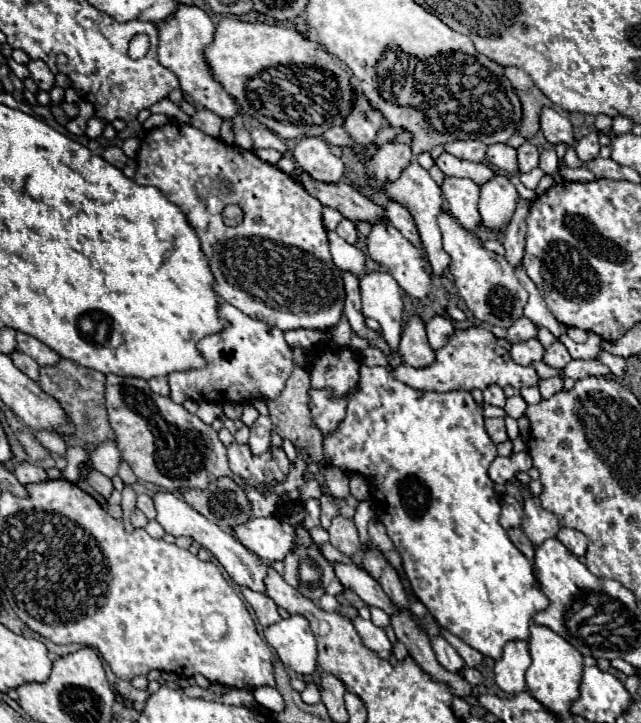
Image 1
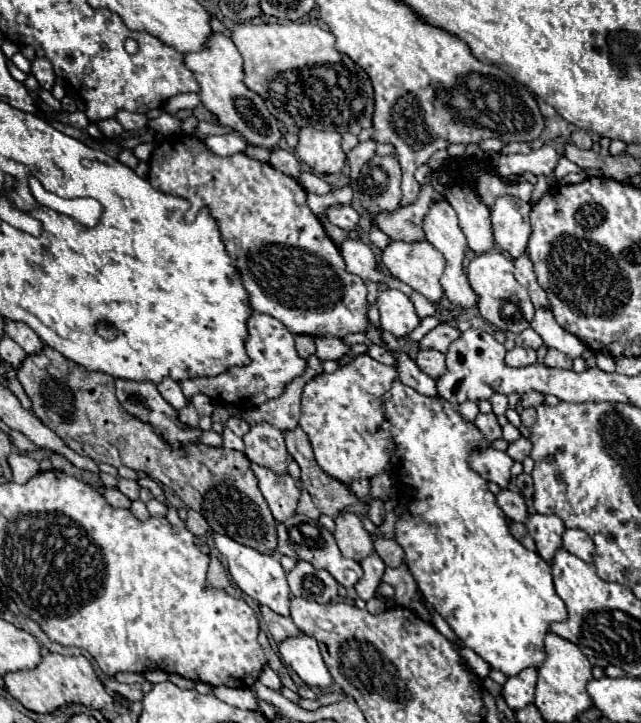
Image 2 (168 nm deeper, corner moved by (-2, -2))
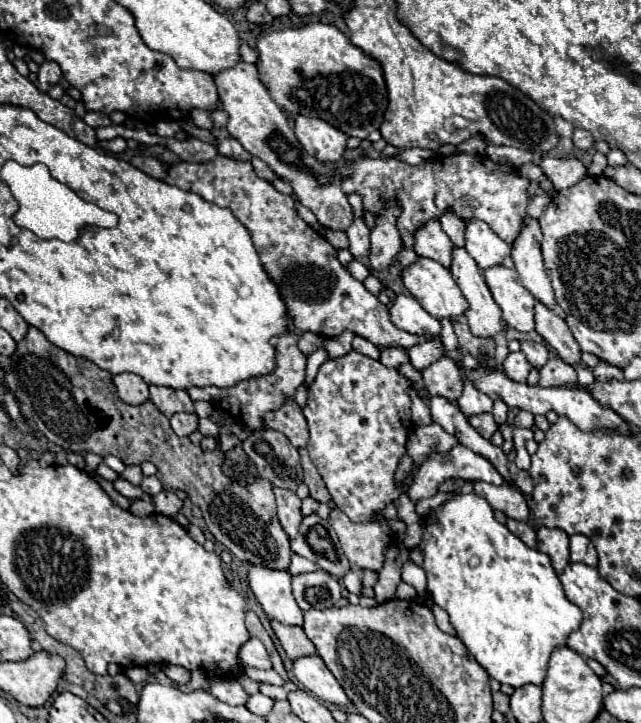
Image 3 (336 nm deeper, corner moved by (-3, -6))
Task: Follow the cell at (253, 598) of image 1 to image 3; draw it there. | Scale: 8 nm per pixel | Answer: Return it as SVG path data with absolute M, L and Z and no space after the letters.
M271 620L271 628L273 628L277 640L281 642L283 650L287 652L287 656L291 660L317 652L315 646L311 644L311 640L305 636L303 628L299 628L299 626L287 626L287 624L281 624L277 620Z

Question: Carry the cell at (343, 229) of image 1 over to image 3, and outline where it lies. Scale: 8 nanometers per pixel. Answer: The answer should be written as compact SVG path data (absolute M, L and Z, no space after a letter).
M237 62L233 68L213 74L213 82L217 86L223 112L227 112L229 116L227 132L235 140L239 140L249 154L259 156L265 164L269 164L279 178L291 182L297 198L317 216L319 224L331 230L347 230L353 222L353 210L347 196L341 192L339 180L333 176L333 164L319 162L301 148L293 130L287 124L285 114L271 100L265 86L259 82L255 64Z

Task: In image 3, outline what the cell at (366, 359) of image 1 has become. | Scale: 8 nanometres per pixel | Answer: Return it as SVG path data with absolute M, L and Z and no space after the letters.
M385 348L385 350L381 350L379 362L383 362L383 366L387 366L387 368L399 368L401 364L409 362L409 356L407 356L407 352L403 352L399 348Z

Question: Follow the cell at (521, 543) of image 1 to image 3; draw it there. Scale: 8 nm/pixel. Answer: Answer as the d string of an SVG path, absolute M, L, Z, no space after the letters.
M507 520L507 528L521 538L529 548L535 548L535 530L527 524L527 522L519 522L519 520Z

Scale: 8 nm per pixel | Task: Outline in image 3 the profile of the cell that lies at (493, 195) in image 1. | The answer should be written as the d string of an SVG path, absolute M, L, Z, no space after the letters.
M523 218L523 226L511 244L511 258L523 286L545 306L557 308L541 258L541 228L535 218Z

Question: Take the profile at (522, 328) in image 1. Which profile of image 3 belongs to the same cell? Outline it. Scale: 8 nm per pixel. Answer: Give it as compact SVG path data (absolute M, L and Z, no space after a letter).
M523 340L521 342L521 352L527 356L531 366L541 368L547 358L549 358L549 348L543 342L533 342L533 340Z

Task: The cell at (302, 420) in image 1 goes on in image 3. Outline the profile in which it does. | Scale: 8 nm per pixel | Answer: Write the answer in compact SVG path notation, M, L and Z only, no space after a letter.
M299 448L299 454L301 454L301 466L303 466L303 472L305 472L303 482L307 484L311 498L315 498L317 502L329 504L329 502L331 502L331 496L329 496L329 492L327 492L327 488L325 488L325 484L323 484L321 476L319 476L319 472L317 472L315 464L311 462L311 458L309 458L307 450L305 450L305 448Z

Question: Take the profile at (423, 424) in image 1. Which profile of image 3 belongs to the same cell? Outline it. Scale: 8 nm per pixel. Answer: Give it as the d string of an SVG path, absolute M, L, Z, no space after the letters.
M455 490L451 498L435 510L435 520L425 524L423 534L417 548L425 558L427 590L431 600L449 614L451 626L457 630L469 654L501 684L511 684L513 688L523 684L541 686L553 648L563 646L565 638L577 630L583 620L581 610L565 598L549 556L525 546L507 526L499 524L487 500L475 492L461 494Z

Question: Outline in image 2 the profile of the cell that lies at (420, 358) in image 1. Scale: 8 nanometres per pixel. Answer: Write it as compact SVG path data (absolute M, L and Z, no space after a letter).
M436 350L418 352L416 364L424 374L428 374L434 380L438 380L446 374L446 356L442 352L436 352Z

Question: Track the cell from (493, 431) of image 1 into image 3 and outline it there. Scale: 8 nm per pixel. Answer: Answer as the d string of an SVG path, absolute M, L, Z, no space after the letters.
M491 414L471 416L469 422L471 422L471 426L473 426L483 438L487 438L487 440L489 440L489 438L495 434L495 430L497 430L497 424L495 424L495 420L493 420Z

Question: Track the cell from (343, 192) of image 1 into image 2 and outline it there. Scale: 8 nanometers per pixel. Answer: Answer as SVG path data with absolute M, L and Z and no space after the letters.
M424 184L416 202L398 208L396 212L382 212L376 216L376 226L386 232L392 240L402 242L420 242L424 240L422 222L434 202L446 200L442 192L434 190L430 184Z

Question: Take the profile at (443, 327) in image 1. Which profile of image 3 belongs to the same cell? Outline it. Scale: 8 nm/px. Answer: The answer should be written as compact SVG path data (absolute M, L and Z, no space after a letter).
M433 336L433 338L427 340L427 342L419 342L419 344L411 346L411 348L407 350L407 354L409 354L409 358L411 358L413 368L417 368L417 370L427 368L429 364L433 364L435 360L439 360L439 358L445 354L441 336Z

